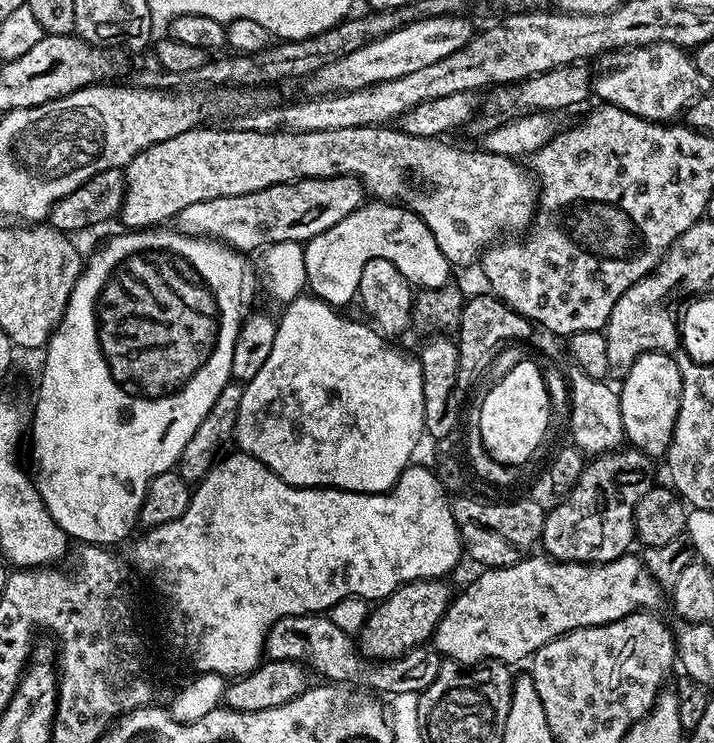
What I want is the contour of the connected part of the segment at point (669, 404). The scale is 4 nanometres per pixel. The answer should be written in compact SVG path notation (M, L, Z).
M647 352L646 354L642 354L634 362L634 366L630 366L630 370L624 373L622 383L624 383L624 385L619 385L618 391L620 393L620 409L622 410L622 426L624 427L625 441L627 441L631 447L637 448L639 452L646 453L647 456L653 458L659 458L659 456L663 457L665 453L667 453L670 442L672 441L672 435L674 434L674 422L678 418L680 399L682 398L682 374L678 370L675 359L666 352Z

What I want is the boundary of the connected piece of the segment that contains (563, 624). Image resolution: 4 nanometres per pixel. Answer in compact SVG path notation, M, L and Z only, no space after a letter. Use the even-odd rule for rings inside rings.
M539 554L529 555L527 558L520 560L516 564L512 564L509 568L490 568L481 571L481 576L465 590L464 593L457 595L452 603L448 605L448 609L444 612L444 616L438 622L434 633L434 648L441 657L449 660L456 660L459 664L477 664L480 660L498 660L509 666L515 665L515 660L524 660L535 657L542 646L546 646L551 640L557 640L558 637L564 636L567 632L572 632L576 628L589 628L590 626L602 626L610 622L618 622L618 618L626 618L631 612L642 612L645 610L659 609L660 596L662 589L654 582L652 575L646 570L643 559L639 555L625 554L619 556L616 560L611 560L605 564L573 564L563 560L549 559L547 555Z

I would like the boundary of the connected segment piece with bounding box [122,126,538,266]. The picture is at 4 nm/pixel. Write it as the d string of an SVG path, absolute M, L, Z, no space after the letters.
M201 126L191 128L182 134L178 134L174 138L166 138L166 142L158 142L154 146L150 146L146 150L142 150L134 159L123 169L124 173L124 206L122 209L122 217L124 216L123 227L128 230L139 230L141 228L155 228L157 226L167 225L169 222L175 221L176 216L182 210L186 210L186 206L194 206L194 202L206 202L206 198L226 198L227 196L237 196L238 194L250 194L254 190L266 190L270 186L278 186L279 184L289 184L295 180L309 180L310 178L330 178L331 176L355 176L359 180L360 185L364 187L365 193L373 201L383 202L385 204L398 204L405 208L409 208L414 214L418 214L418 218L422 218L422 222L426 222L426 226L430 230L430 234L434 234L434 238L438 242L438 250L442 250L444 257L448 259L449 265L456 264L472 264L481 259L482 253L489 246L495 245L501 239L503 232L520 232L531 225L536 215L536 205L538 203L538 184L534 179L531 171L527 167L524 168L523 163L517 162L511 156L503 156L502 154L490 154L483 150L477 152L467 152L464 148L451 148L445 141L440 138L418 138L411 136L405 132L401 132L396 126L373 126L370 128L347 128L346 130L310 130L309 132L270 132L258 133L254 130L234 130L231 126L224 128L208 128L209 126Z

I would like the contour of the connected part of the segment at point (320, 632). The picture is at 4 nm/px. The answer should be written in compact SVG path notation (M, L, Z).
M318 612L310 615L287 616L276 622L265 640L265 653L271 660L299 662L309 667L311 671L316 670L332 679L329 681L338 684L346 684L346 681L356 679L364 663L357 641L339 630L334 622L330 622L327 615Z

